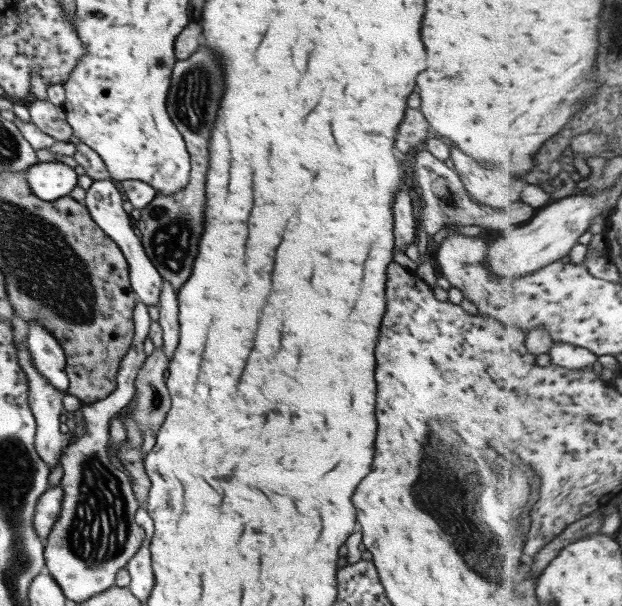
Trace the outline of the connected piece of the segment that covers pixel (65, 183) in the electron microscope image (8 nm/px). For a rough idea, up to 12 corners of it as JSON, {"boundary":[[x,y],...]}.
{"boundary":[[35,162],[25,177],[35,197],[52,202],[76,186],[63,162]]}

